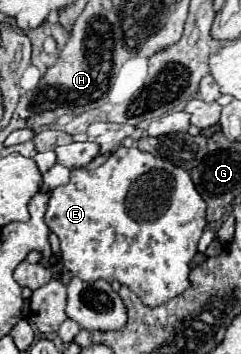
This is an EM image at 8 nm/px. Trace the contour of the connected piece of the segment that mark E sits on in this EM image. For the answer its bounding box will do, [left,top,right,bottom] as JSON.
[44,146,206,308]

